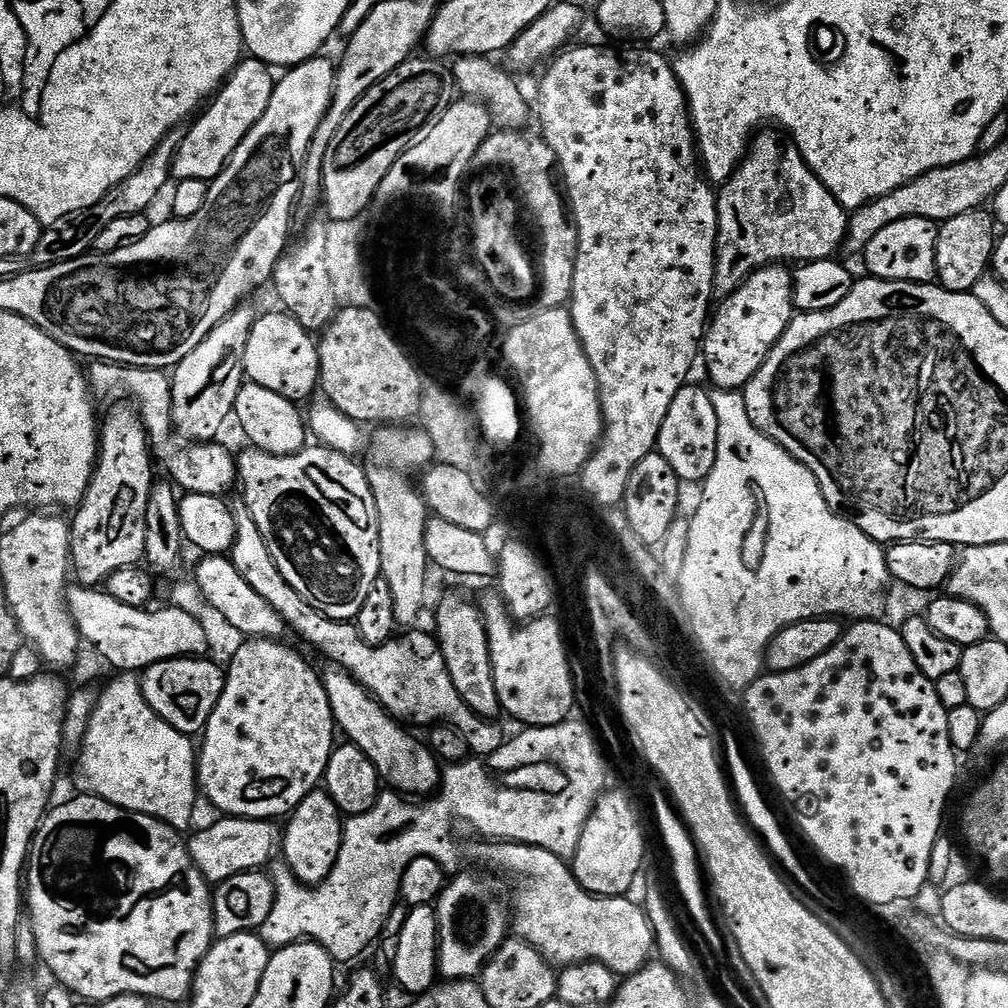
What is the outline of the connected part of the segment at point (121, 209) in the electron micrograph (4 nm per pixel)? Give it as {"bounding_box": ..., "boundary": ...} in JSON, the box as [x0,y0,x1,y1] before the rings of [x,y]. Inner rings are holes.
{"bounding_box":[32,134,178,267],"boundary":[[[169,134],[165,136],[160,145],[144,159],[143,164],[120,184],[114,185],[100,202],[90,208],[84,208],[75,216],[71,216],[67,220],[60,221],[45,229],[37,237],[32,255],[33,263],[41,267],[47,267],[49,264],[60,264],[63,261],[79,259],[95,245],[98,234],[110,222],[117,220],[118,217],[136,216],[145,213],[145,209],[155,200],[156,195],[164,187],[166,187],[165,189],[169,187],[169,171],[177,143],[178,140],[175,135]]]}

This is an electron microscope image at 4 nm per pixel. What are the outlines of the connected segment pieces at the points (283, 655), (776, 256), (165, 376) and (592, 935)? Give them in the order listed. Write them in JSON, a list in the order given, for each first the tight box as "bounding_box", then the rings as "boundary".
[{"bounding_box":[196,638,337,820],"boundary":[[[248,638],[241,643],[238,654],[228,665],[226,665],[226,675],[224,677],[224,689],[218,698],[218,706],[208,719],[202,733],[204,745],[201,743],[198,748],[198,763],[196,774],[198,777],[198,788],[201,793],[208,795],[208,800],[217,808],[217,813],[228,818],[243,818],[246,820],[272,820],[281,816],[287,817],[306,798],[306,794],[317,791],[318,785],[324,780],[324,772],[327,770],[327,762],[334,749],[332,735],[337,735],[336,719],[332,717],[330,710],[330,698],[324,689],[324,682],[321,673],[315,672],[298,653],[292,648],[287,648],[280,640],[266,640],[263,638]]]},{"bounding_box":[714,130,849,298],"boundary":[[[760,130],[751,137],[750,147],[743,160],[737,164],[732,176],[729,180],[725,180],[719,185],[716,192],[716,209],[718,210],[718,234],[716,235],[716,286],[714,289],[717,297],[723,298],[729,296],[733,290],[740,284],[744,283],[744,279],[752,272],[758,271],[759,268],[766,268],[770,264],[783,265],[784,260],[796,260],[795,262],[807,262],[814,260],[830,260],[837,255],[836,251],[842,248],[845,243],[845,236],[848,233],[849,213],[841,206],[834,194],[830,194],[830,190],[820,179],[812,173],[810,166],[802,158],[800,151],[796,149],[796,145],[783,131],[764,132]]]},{"bounding_box":[90,362,238,497],"boundary":[[[96,362],[90,368],[90,384],[97,393],[112,392],[121,384],[129,392],[131,403],[140,413],[155,463],[168,471],[167,479],[185,493],[223,497],[238,480],[238,460],[220,442],[189,442],[172,423],[172,382],[167,371],[158,368],[134,368],[111,362]]]},{"bounding_box":[484,842,656,978],"boundary":[[[488,842],[484,856],[496,868],[516,876],[516,888],[520,893],[514,896],[514,928],[521,937],[527,938],[545,957],[560,960],[561,965],[575,964],[577,960],[598,960],[605,964],[617,977],[626,978],[653,959],[656,935],[648,921],[643,907],[627,895],[596,896],[580,887],[576,873],[569,861],[550,854],[550,850],[539,848],[537,844],[517,844],[515,842]]]}]

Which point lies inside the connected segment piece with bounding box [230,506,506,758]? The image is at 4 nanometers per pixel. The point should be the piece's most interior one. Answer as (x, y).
(407, 675)

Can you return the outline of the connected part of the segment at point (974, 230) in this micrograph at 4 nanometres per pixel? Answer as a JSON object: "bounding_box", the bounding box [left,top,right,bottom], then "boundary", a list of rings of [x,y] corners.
{"bounding_box":[935,208,996,292],"boundary":[[[979,208],[943,221],[937,229],[935,248],[936,275],[940,286],[952,292],[971,291],[991,263],[995,241],[996,221],[987,209]]]}

